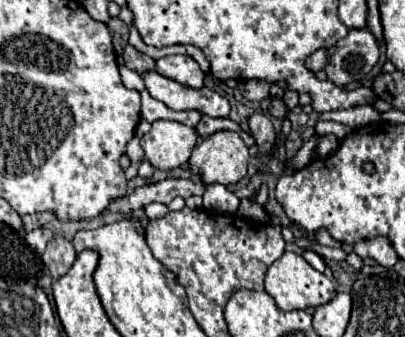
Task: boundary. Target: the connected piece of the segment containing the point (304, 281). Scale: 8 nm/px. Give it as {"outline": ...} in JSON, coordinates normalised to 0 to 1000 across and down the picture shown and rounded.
{"outline":[[[704,748],[664,789],[654,819],[654,866],[679,890],[694,920],[753,920],[807,902],[827,878],[827,843],[802,813],[783,807],[738,754]]]}

